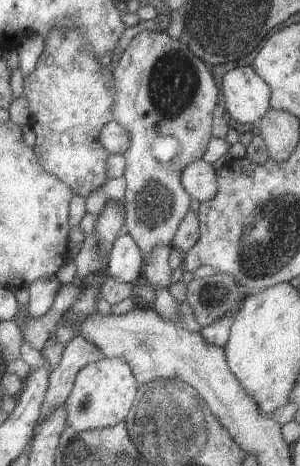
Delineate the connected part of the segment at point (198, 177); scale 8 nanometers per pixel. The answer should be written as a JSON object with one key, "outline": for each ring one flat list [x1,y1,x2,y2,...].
{"outline":[[202,158,189,163,181,171,180,183,186,193,199,202,212,199,217,192,215,170]]}

